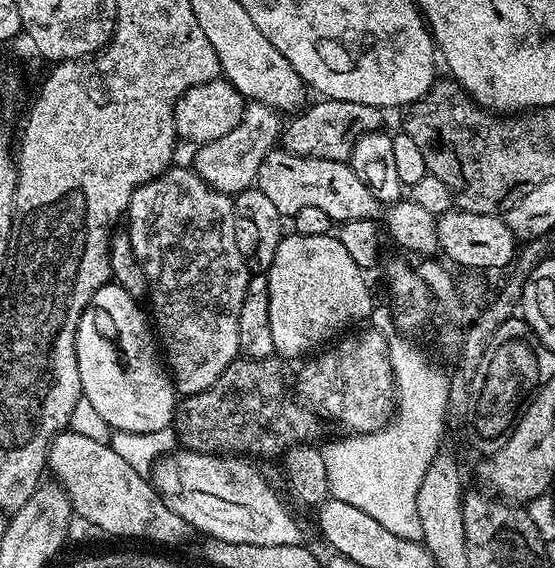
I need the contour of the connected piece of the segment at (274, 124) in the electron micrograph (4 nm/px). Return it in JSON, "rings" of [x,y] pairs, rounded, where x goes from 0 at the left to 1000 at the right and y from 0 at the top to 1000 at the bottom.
{"rings":[[[449,180],[441,188],[441,201],[409,232],[409,239],[395,239],[395,246],[364,250],[348,271],[344,296],[380,331],[414,345],[450,333],[463,319],[467,289],[501,255],[510,227],[510,208],[501,195],[474,185],[470,180]]]}

